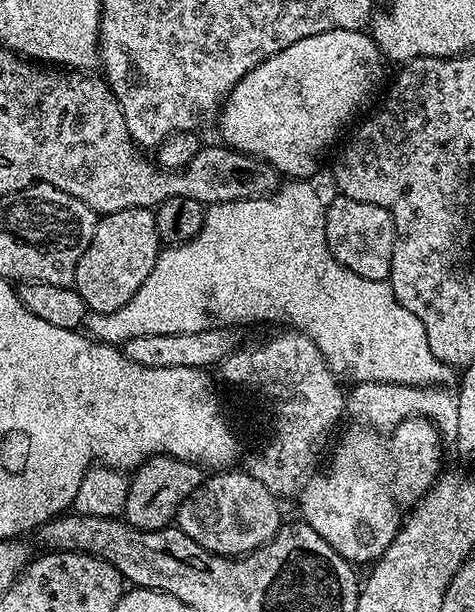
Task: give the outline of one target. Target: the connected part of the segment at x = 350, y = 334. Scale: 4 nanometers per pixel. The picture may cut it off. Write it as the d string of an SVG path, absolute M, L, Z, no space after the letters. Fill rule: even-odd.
M288 181L285 184L285 187L284 184L277 186L272 194L263 195L260 199L239 199L228 203L211 204L205 210L204 224L200 232L189 243L165 246L161 250L160 256L154 261L154 269L150 269L150 277L146 277L146 281L142 281L142 289L138 289L138 293L134 293L134 297L130 297L130 301L126 305L122 305L122 309L109 315L89 314L87 316L86 327L89 327L87 330L90 332L91 338L101 343L122 345L127 339L143 335L202 333L206 329L231 328L236 325L232 323L256 323L259 319L265 319L268 323L287 325L289 328L300 331L306 337L310 337L310 341L314 341L318 353L322 353L326 365L335 373L336 378L341 381L349 379L349 384L401 383L403 387L422 388L439 384L436 382L443 377L446 369L430 353L430 347L426 341L426 329L422 329L422 321L418 321L418 317L414 317L414 313L410 313L410 309L402 309L402 305L394 297L392 287L387 281L358 277L358 273L346 269L332 256L326 241L326 203L325 200L320 200L319 193L311 187L313 184L308 181Z

